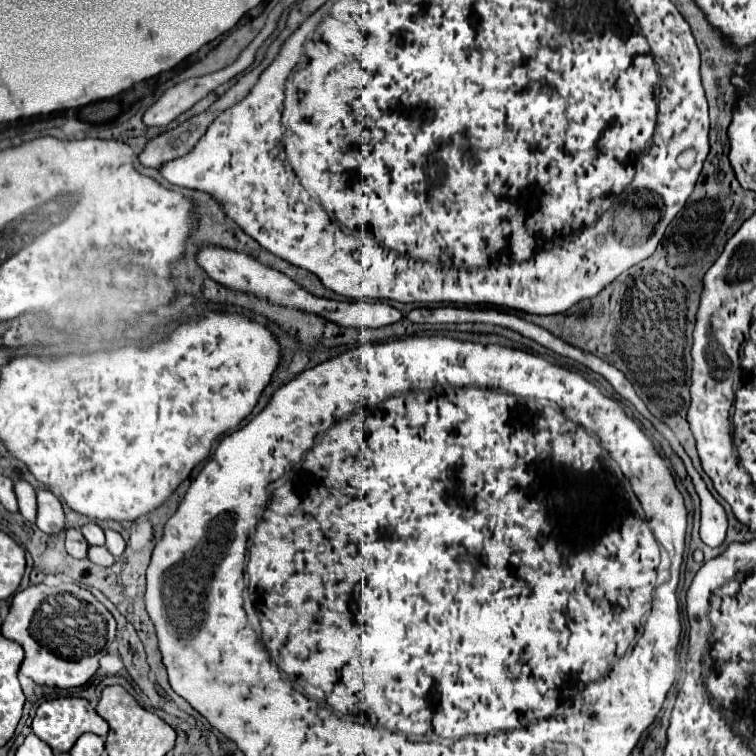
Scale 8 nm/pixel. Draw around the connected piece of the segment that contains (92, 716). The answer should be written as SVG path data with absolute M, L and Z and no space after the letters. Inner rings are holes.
M54 698L54 700L46 700L38 706L34 722L32 722L32 730L52 750L68 752L74 746L74 742L78 740L78 736L84 734L84 732L92 732L92 734L98 734L98 736L106 738L108 722L104 718L100 718L98 712L84 698Z

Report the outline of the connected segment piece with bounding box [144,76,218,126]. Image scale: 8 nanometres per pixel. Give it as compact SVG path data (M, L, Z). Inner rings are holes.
M198 76L178 82L176 86L168 88L158 102L154 102L144 112L146 126L166 126L176 116L192 108L200 98L212 92L218 86L218 76Z

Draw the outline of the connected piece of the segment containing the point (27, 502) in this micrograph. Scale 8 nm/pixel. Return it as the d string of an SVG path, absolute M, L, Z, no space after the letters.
M18 480L14 484L14 490L16 490L16 496L18 496L18 504L20 504L20 514L24 516L26 522L34 522L36 520L36 490L24 482L24 480Z

